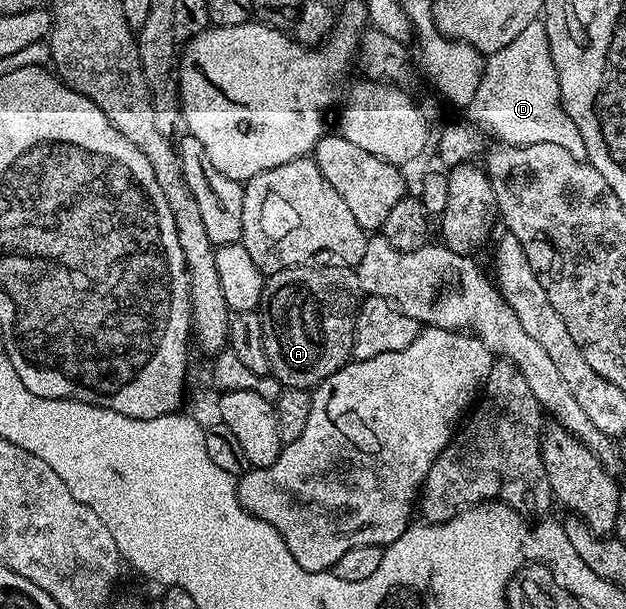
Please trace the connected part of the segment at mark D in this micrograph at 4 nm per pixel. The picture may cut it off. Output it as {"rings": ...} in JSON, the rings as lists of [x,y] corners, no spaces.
{"rings":[[[543,21],[526,24],[525,30],[519,36],[514,36],[514,40],[506,44],[506,48],[498,48],[498,52],[487,55],[478,92],[474,92],[474,100],[471,106],[467,107],[466,114],[469,114],[486,133],[493,134],[497,143],[505,146],[558,144],[566,148],[570,156],[582,159],[588,157],[586,144],[582,144],[582,132],[578,132],[578,124],[570,120],[570,116],[564,110],[564,103],[560,101],[560,81],[554,68]]]}

